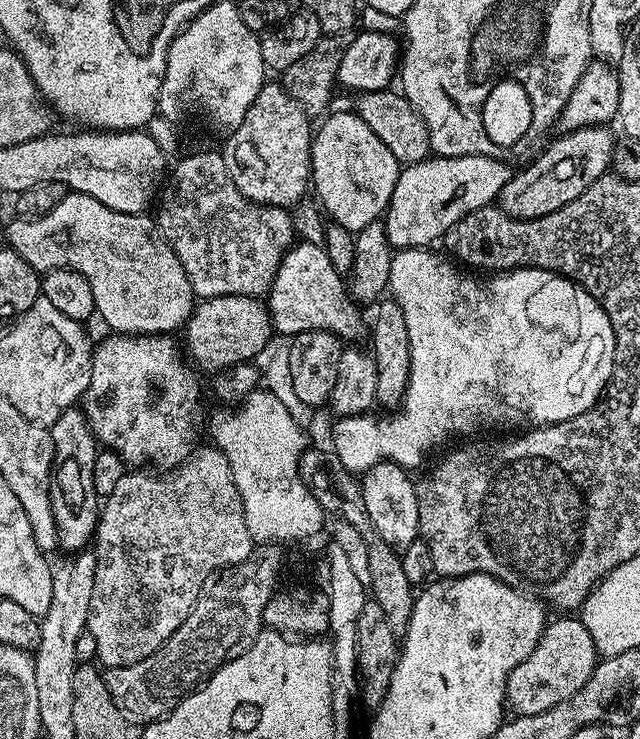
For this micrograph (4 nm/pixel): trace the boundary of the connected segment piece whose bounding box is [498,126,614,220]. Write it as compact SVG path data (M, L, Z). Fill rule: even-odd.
M597 126L560 134L552 145L549 143L532 158L537 160L529 159L529 164L521 172L513 171L506 186L502 186L498 207L519 220L533 220L554 214L554 210L562 210L566 202L574 202L578 194L585 192L599 176L611 169L614 135L610 129L608 126Z

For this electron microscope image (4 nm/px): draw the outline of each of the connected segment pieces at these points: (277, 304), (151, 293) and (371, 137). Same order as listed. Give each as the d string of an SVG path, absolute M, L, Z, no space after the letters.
M297 242L289 248L280 266L278 274L274 278L272 287L266 293L268 313L272 316L273 329L292 328L291 330L307 330L310 328L321 328L323 332L332 332L339 336L341 341L356 342L360 335L365 335L366 320L360 317L361 309L346 291L345 277L334 270L334 262L330 262L330 254L318 245Z
M69 192L50 214L13 221L8 228L7 247L19 254L35 272L43 274L56 268L69 268L71 272L83 274L86 282L90 282L90 290L94 290L98 316L113 333L163 336L175 333L175 328L176 331L183 329L192 316L198 297L192 291L190 278L186 278L186 270L182 270L182 262L178 262L178 254L174 254L172 247L164 241L151 215L122 214L110 210L110 206L102 206L102 202L90 198L90 194Z
M352 110L334 112L323 117L312 139L310 184L314 192L316 188L314 196L323 211L332 215L335 223L355 234L383 217L402 166L394 154L386 150L386 142L362 122L359 114Z

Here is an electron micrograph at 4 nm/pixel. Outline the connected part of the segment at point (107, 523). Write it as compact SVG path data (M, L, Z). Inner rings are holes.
M197 447L175 468L156 474L160 476L151 476L148 470L125 471L114 494L103 501L94 537L94 598L90 598L87 630L94 634L96 660L105 669L130 666L150 658L186 622L206 578L221 568L240 564L254 550L230 466L219 448L207 447Z

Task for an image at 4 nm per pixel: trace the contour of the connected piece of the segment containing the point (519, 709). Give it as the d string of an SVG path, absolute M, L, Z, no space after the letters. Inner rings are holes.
M580 618L574 620L556 620L547 625L538 642L525 660L514 668L508 679L508 695L506 704L509 709L513 708L516 716L529 716L530 714L542 714L558 702L566 702L594 674L598 663L598 653L594 639L590 636Z

